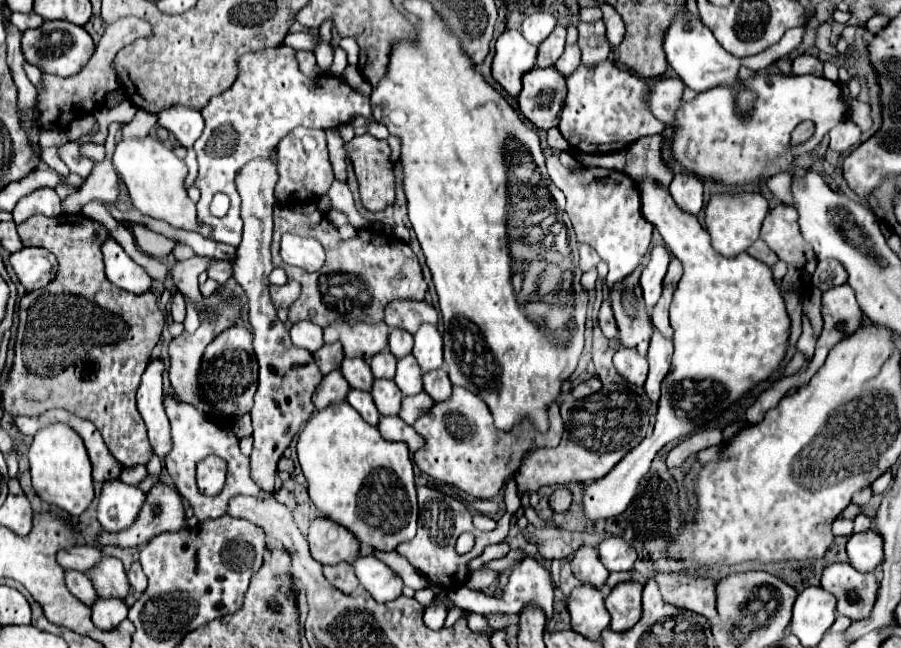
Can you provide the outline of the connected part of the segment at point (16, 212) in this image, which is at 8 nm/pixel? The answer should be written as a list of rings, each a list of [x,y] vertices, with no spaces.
[[[37,189],[31,195],[23,197],[13,209],[13,221],[21,225],[27,217],[45,215],[45,217],[59,217],[61,213],[61,199],[53,189]]]

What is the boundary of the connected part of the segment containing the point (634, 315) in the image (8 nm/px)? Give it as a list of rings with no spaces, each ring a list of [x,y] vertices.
[[[639,265],[631,275],[627,275],[619,293],[611,293],[611,307],[619,327],[619,339],[623,347],[633,347],[641,355],[647,355],[649,339],[653,333],[653,325],[647,317],[639,277],[643,273],[643,265]]]

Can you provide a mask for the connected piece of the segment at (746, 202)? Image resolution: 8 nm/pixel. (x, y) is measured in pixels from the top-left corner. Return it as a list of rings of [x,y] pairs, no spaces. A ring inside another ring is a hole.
[[[759,193],[713,195],[705,209],[705,227],[711,235],[711,245],[723,257],[735,257],[743,251],[747,251],[759,239],[759,229],[761,229],[761,223],[767,217],[767,213],[769,213],[769,203]]]

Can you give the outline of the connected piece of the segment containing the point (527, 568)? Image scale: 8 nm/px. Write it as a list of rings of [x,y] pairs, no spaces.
[[[529,557],[511,569],[509,581],[507,581],[501,595],[488,596],[481,591],[474,591],[466,585],[461,585],[456,590],[450,591],[447,596],[459,608],[483,615],[488,613],[519,613],[529,603],[537,604],[546,613],[548,620],[554,614],[554,590],[553,585],[551,585],[551,577],[547,575],[547,571],[541,563],[537,563],[535,559],[529,559]]]

